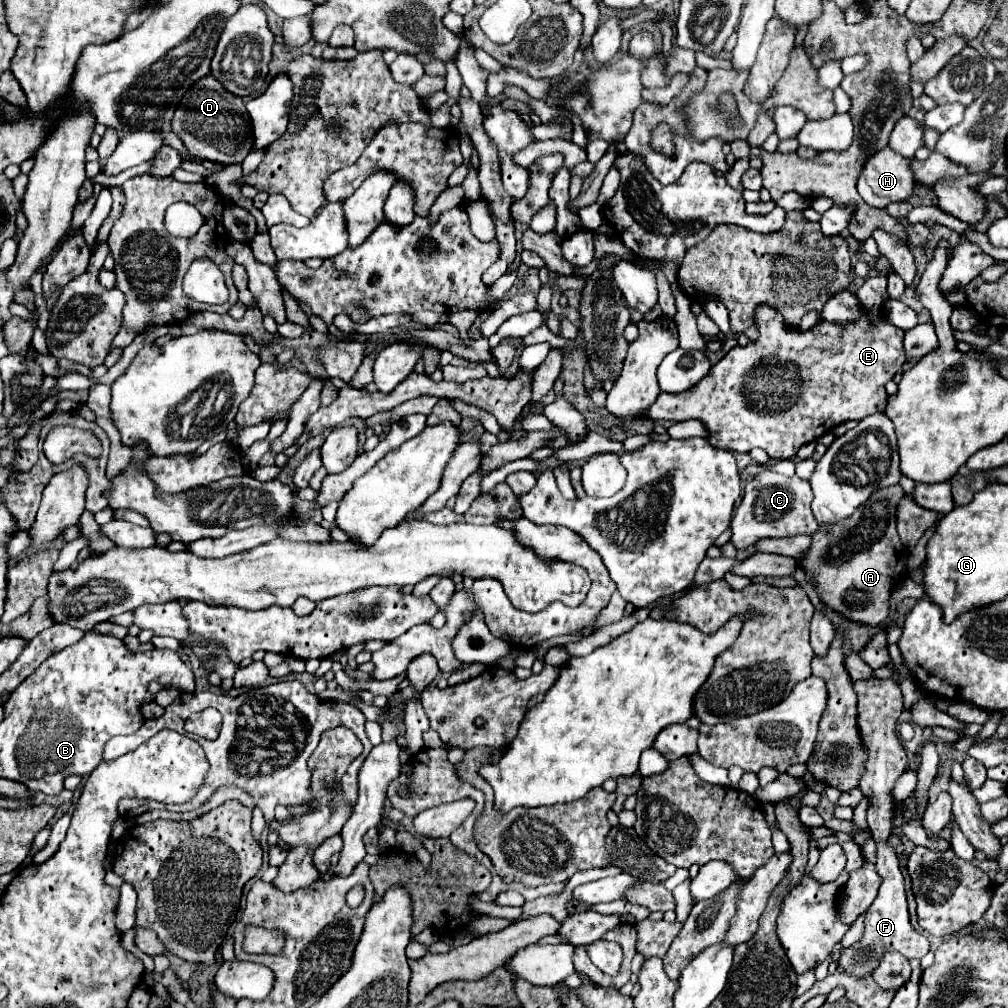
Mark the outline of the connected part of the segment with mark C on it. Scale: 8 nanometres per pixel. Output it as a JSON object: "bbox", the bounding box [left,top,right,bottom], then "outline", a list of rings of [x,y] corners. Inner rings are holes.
{"bbox":[731,472,819,550],"outline":[[[767,472],[763,476],[755,476],[745,486],[745,496],[731,518],[731,544],[739,550],[753,546],[761,538],[787,538],[797,534],[813,534],[819,528],[811,512],[813,492],[809,480],[799,476],[783,476],[775,472]]]}

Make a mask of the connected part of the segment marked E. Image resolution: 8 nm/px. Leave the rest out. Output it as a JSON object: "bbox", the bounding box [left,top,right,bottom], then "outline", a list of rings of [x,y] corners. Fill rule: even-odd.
{"bbox":[647,308,907,460],"outline":[[[759,308],[755,314],[759,328],[759,340],[749,346],[735,346],[721,362],[717,362],[709,374],[691,390],[681,394],[661,392],[655,404],[647,410],[647,418],[683,422],[697,418],[705,422],[709,430],[709,442],[715,448],[731,452],[749,452],[763,448],[773,460],[793,458],[795,452],[825,432],[847,420],[863,420],[869,414],[883,412],[887,404],[885,384],[901,370],[907,356],[903,352],[903,330],[881,318],[879,324],[869,322],[869,314],[863,312],[861,320],[849,326],[835,326],[819,322],[807,332],[787,328],[783,318],[773,308]]]}

